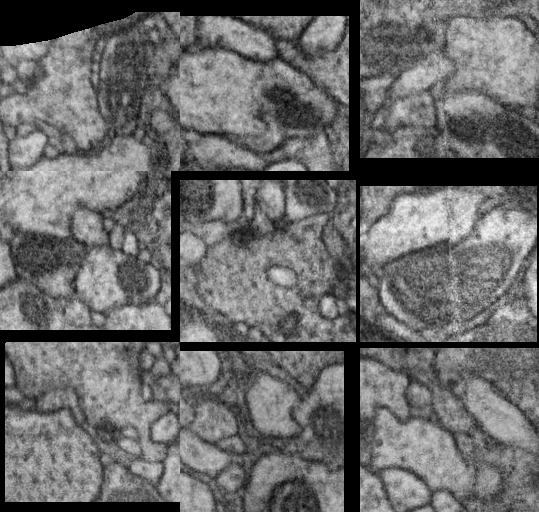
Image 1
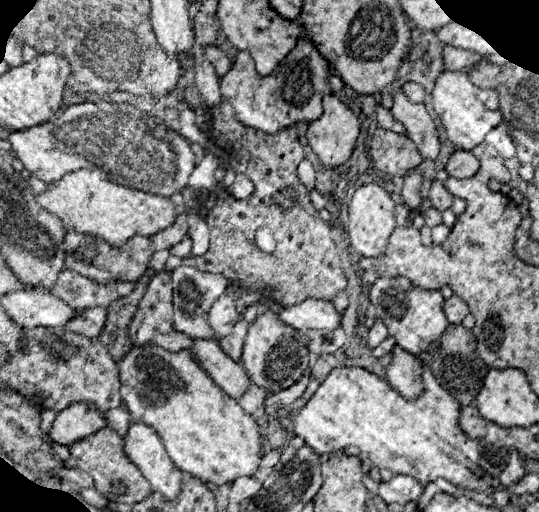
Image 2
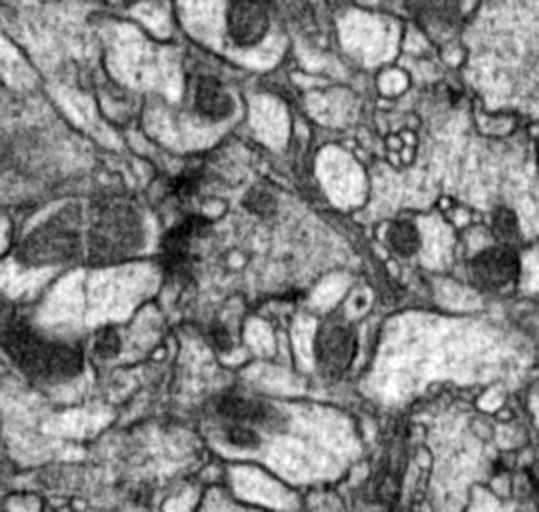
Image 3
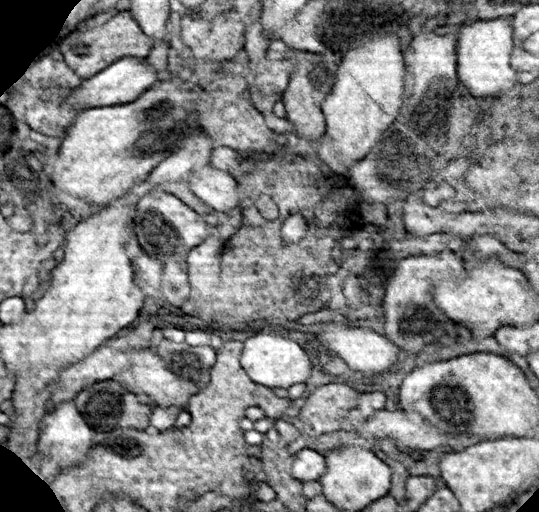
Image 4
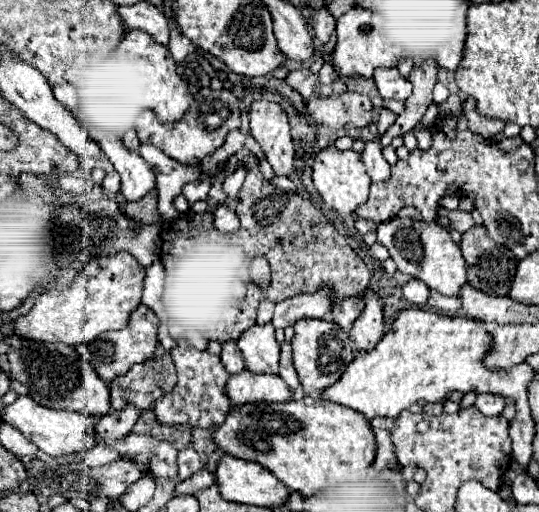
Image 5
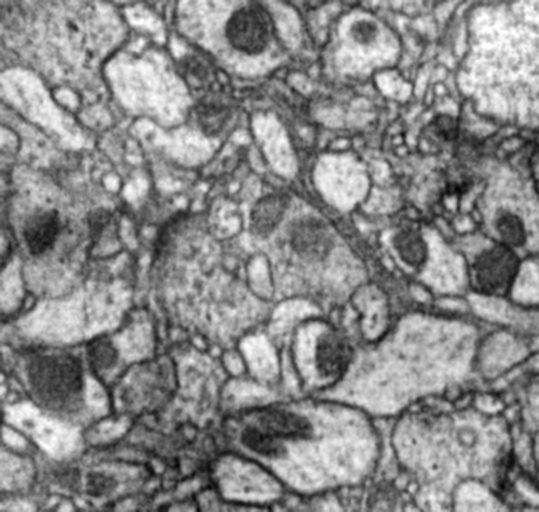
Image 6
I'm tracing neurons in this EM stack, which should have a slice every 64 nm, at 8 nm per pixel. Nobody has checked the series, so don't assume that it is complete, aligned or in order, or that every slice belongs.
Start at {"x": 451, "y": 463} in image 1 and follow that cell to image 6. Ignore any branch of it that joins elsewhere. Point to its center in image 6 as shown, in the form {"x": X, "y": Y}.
{"x": 143, "y": 82}

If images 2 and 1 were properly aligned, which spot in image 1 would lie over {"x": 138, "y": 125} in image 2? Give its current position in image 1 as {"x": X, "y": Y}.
{"x": 449, "y": 305}

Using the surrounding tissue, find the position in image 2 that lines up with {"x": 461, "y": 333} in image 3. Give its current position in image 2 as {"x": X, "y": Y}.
{"x": 399, "y": 417}

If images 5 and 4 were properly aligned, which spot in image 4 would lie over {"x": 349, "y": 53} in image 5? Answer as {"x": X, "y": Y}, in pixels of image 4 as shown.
{"x": 358, "y": 455}

